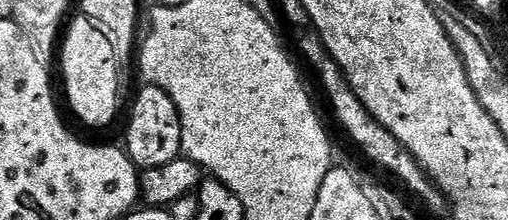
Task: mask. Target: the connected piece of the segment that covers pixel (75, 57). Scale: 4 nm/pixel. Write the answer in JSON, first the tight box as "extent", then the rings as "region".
{"extent":[61,17,121,127],"region":[[[76,17],[70,20],[61,39],[61,55],[63,51],[63,83],[67,86],[67,103],[71,111],[87,127],[107,127],[115,119],[119,111],[119,75],[121,69],[117,65],[117,57],[113,57],[113,45],[109,45],[109,37],[89,19]]]}

